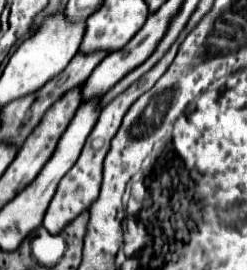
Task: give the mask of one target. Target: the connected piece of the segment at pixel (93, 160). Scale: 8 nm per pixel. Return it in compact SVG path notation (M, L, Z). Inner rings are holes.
M179 35L177 43L167 51L167 55L165 55L147 75L143 75L143 77L141 77L137 83L133 83L125 93L121 93L115 101L111 101L111 103L107 105L107 109L101 111L99 121L97 121L97 125L93 127L91 135L87 137L85 147L83 147L79 159L77 159L75 165L67 171L67 175L59 181L59 187L57 187L57 191L55 191L51 203L49 203L49 209L47 209L45 217L43 217L43 223L41 223L41 225L43 225L51 235L61 233L77 215L81 215L85 209L89 209L91 203L97 199L97 195L99 195L99 185L101 185L101 167L103 167L103 159L105 159L105 155L107 155L111 137L117 133L117 129L119 129L119 125L121 125L121 119L123 119L123 115L127 113L127 109L133 105L133 101L137 101L145 91L149 91L149 89L157 83L159 75L163 75L163 73L167 71L167 67L171 65L173 57L177 55L177 49L179 49L181 43L183 43L183 35Z

